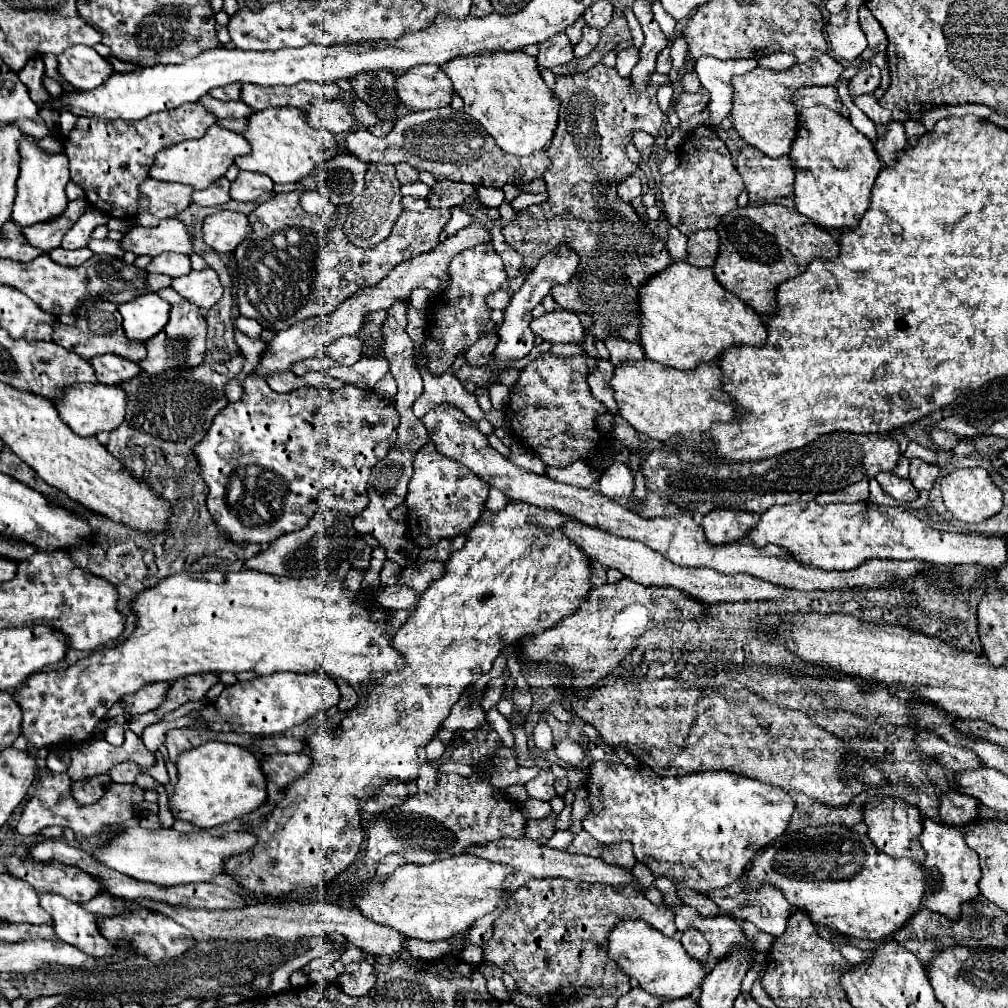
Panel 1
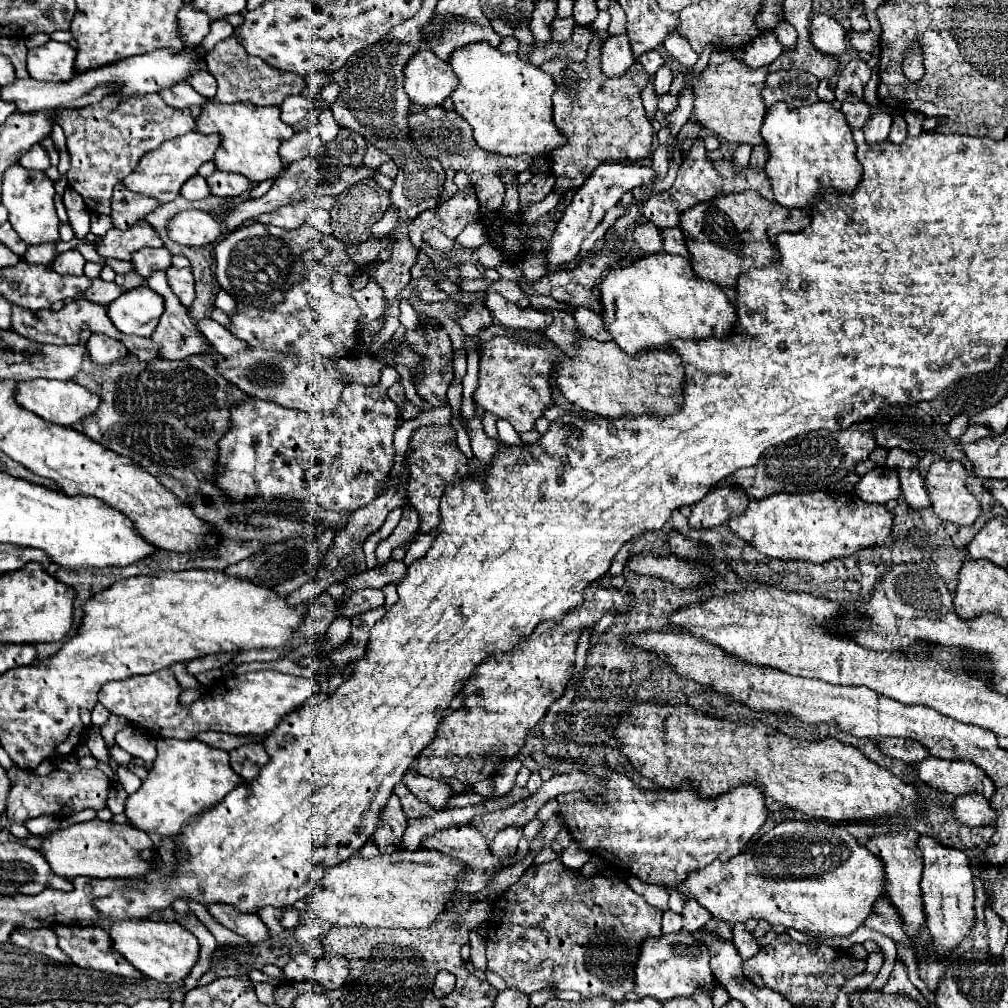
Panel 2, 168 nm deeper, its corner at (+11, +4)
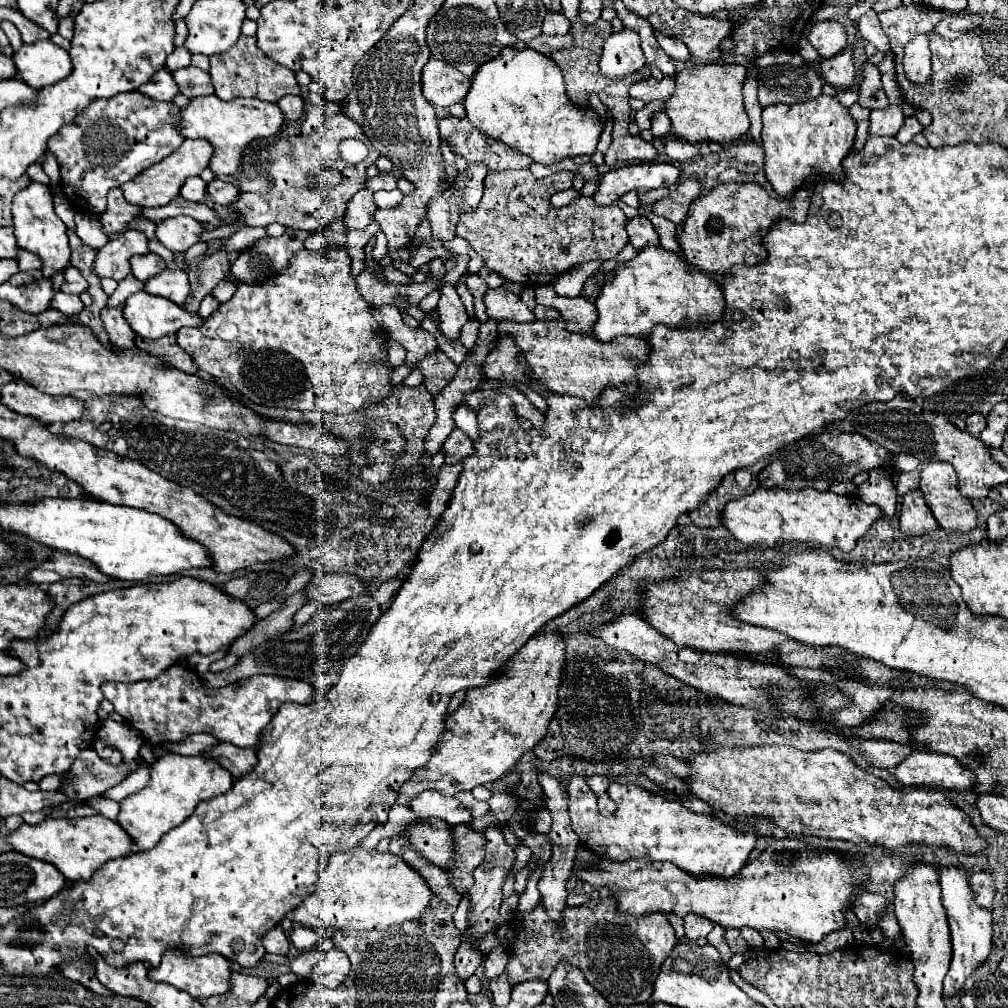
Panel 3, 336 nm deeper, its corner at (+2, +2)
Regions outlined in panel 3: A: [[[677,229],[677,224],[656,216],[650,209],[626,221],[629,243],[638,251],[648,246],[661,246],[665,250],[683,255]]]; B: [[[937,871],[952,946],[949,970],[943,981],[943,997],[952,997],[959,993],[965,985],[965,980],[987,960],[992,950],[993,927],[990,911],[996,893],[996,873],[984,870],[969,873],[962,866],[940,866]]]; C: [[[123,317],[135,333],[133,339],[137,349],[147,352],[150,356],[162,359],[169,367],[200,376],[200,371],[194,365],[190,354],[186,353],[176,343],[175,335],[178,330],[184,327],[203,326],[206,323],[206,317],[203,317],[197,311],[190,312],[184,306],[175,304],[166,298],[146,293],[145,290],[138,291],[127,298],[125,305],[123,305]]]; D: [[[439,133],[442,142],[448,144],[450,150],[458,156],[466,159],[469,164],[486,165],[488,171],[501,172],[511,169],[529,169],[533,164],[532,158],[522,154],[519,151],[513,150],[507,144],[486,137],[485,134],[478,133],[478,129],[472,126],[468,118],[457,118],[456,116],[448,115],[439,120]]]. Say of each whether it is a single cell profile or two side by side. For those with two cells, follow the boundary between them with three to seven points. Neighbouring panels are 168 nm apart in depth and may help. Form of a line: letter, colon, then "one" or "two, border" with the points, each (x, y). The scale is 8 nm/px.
A: two, border (644, 213), (657, 234), (660, 245)
B: two, border (970, 873), (968, 878), (976, 901), (990, 910)
C: two, border (135, 335), (150, 339), (174, 335)
D: one

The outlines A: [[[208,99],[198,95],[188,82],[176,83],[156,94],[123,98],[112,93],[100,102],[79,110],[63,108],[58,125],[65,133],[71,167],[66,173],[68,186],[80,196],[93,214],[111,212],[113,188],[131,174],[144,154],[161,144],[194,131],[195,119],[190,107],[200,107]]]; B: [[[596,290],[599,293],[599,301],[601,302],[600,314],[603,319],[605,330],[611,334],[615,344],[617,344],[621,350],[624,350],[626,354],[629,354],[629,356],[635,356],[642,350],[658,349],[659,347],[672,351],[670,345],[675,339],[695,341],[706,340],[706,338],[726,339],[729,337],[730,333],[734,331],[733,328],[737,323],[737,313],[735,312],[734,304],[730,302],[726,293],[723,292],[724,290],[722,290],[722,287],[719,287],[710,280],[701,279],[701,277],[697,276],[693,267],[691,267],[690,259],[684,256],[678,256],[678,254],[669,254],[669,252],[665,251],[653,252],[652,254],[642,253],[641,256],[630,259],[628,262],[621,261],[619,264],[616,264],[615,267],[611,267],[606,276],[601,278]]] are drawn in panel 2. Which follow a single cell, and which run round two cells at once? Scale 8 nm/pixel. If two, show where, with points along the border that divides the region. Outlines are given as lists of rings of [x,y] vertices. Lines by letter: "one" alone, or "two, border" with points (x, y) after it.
A: two, border (158, 93), (170, 105), (176, 108), (189, 109)
B: one

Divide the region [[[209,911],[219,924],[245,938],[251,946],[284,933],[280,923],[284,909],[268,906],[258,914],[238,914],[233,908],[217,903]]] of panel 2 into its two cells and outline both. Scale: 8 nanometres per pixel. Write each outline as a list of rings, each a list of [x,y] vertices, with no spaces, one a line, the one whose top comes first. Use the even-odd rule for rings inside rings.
[[[218,903],[212,905],[209,911],[219,924],[245,938],[251,946],[271,938],[269,928],[258,914],[238,914],[233,908]]]
[[[271,906],[258,912],[260,920],[265,923],[266,928],[269,928],[271,938],[278,937],[284,933],[284,928],[280,923],[283,913],[284,909],[272,908]]]

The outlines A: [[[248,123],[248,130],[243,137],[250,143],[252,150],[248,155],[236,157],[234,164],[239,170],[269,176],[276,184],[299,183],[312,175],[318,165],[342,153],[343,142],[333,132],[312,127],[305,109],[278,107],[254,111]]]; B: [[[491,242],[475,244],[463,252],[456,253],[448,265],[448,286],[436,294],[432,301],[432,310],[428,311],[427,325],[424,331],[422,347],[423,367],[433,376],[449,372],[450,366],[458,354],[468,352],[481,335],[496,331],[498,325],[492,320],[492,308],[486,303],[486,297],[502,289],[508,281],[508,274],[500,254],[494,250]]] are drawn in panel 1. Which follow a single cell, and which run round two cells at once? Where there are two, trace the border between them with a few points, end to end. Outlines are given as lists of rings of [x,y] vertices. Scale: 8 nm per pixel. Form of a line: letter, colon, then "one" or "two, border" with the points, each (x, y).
A: one
B: one

